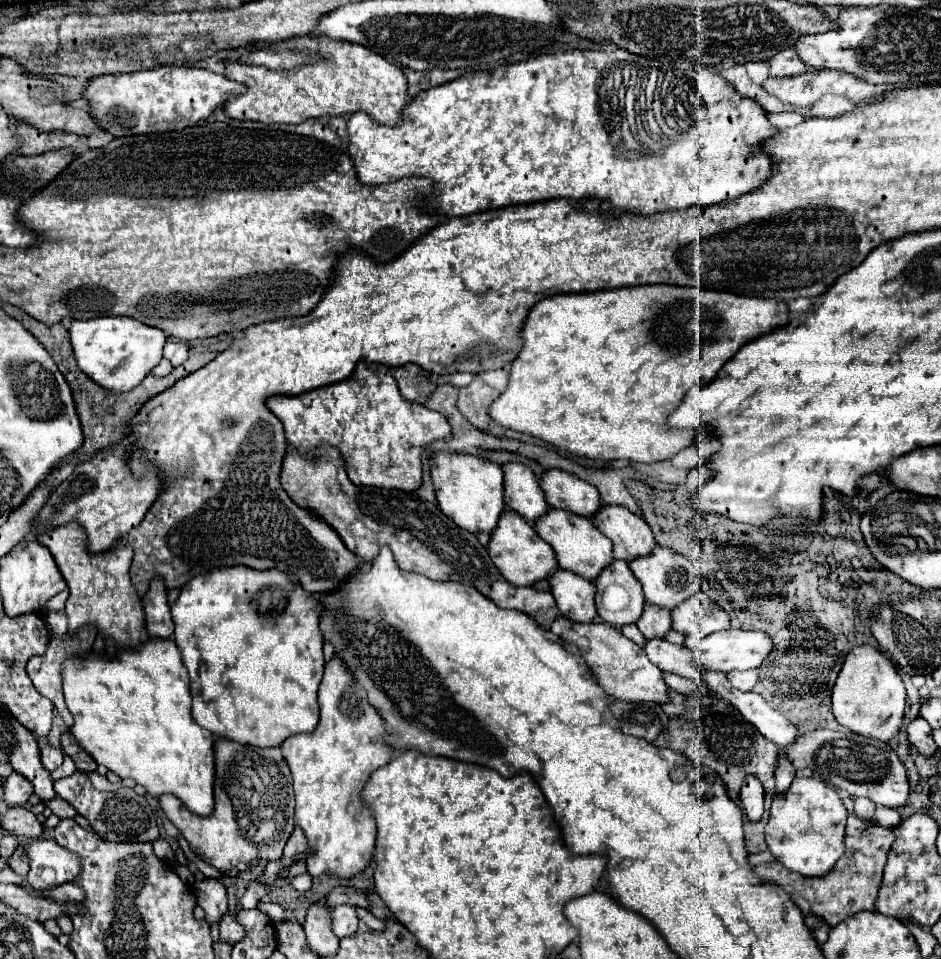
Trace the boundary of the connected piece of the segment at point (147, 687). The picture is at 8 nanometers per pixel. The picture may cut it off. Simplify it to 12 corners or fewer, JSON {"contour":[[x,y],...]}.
{"contour":[[174,640],[64,668],[70,732],[150,796],[214,812],[214,734]]}

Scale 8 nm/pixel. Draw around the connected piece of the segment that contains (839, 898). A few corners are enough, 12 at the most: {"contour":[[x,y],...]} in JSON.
{"contour":[[850,814],[824,876],[780,862],[756,874],[834,926],[874,910],[892,830]]}

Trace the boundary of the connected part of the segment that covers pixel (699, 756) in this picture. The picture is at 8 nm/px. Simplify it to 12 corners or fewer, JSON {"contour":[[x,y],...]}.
{"contour":[[688,698],[654,744],[710,764],[734,802],[776,792],[778,748],[728,704]]}

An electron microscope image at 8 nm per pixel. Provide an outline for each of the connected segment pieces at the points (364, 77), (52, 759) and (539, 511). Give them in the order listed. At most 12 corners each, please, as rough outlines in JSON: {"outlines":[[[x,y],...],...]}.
{"outlines":[[[310,36],[318,52],[280,72],[224,60],[248,92],[226,116],[262,124],[366,112],[402,124],[408,80],[360,44]],[[56,748],[42,750],[42,764],[48,772],[62,766],[62,752]],[[510,462],[506,508],[536,522],[550,506],[534,472]]]}

